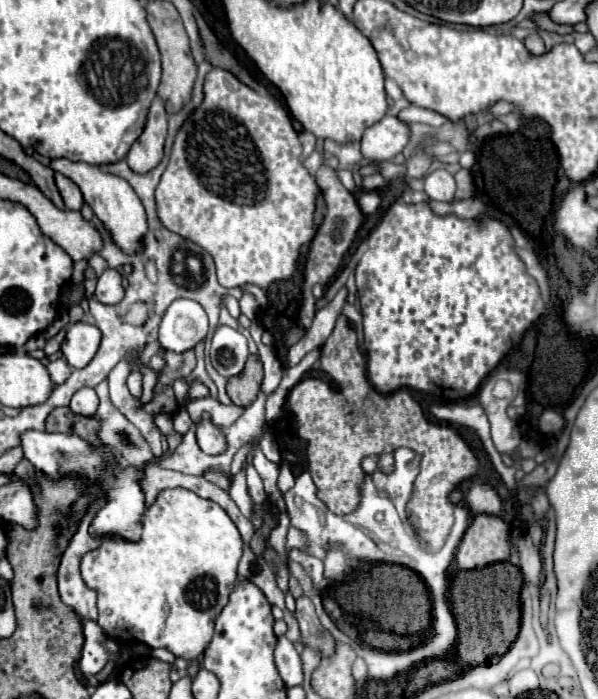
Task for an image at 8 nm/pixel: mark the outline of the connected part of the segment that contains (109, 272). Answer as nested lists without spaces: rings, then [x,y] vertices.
[[[106,268],[96,282],[96,292],[94,292],[96,300],[102,304],[118,304],[124,296],[124,288],[122,288],[122,274],[114,268]]]

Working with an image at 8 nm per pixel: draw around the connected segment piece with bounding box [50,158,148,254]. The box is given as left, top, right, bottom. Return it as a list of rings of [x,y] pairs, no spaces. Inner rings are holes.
[[[64,158],[52,160],[50,168],[54,172],[64,174],[72,182],[76,182],[76,186],[84,194],[84,202],[92,208],[96,218],[108,230],[112,242],[124,254],[142,254],[144,252],[144,238],[148,234],[148,220],[146,220],[144,206],[140,204],[140,198],[136,196],[136,192],[132,190],[132,186],[126,180],[120,180],[118,176],[112,176],[98,166],[90,166],[90,164],[84,164],[84,162],[70,162],[70,160],[64,160]]]

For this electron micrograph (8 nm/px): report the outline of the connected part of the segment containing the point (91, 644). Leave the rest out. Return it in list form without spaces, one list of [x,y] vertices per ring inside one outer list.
[[[84,620],[84,638],[86,642],[80,658],[80,670],[86,678],[94,678],[110,660],[110,656],[120,650],[120,646],[108,636],[104,636],[104,630],[90,620]]]

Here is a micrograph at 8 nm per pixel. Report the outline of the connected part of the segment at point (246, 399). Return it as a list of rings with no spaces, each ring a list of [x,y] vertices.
[[[252,354],[244,370],[238,376],[228,378],[226,392],[236,406],[248,406],[258,396],[260,382],[262,382],[262,362],[258,360],[256,354]]]

